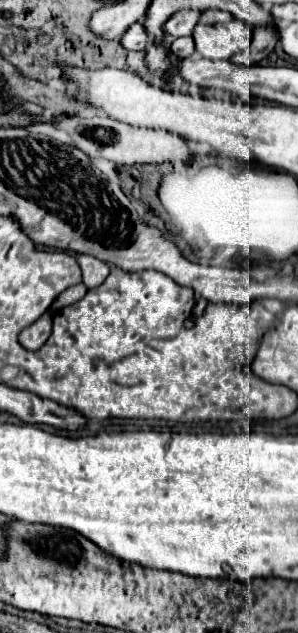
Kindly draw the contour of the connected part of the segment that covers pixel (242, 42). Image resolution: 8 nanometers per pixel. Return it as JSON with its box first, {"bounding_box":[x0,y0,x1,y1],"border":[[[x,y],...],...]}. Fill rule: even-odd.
{"bounding_box":[192,20,252,60],"border":[[[230,20],[224,24],[196,24],[192,32],[196,52],[210,60],[228,60],[236,52],[244,50],[252,42],[252,26],[242,20]]]}

